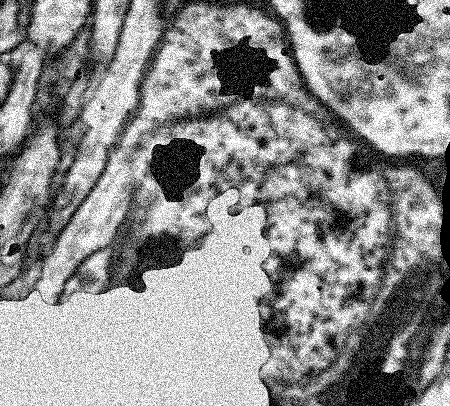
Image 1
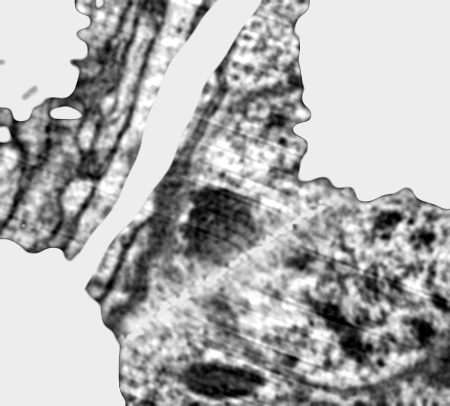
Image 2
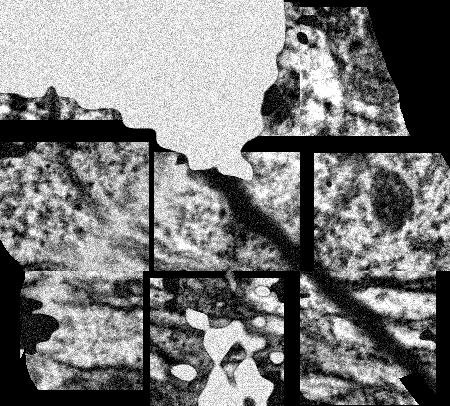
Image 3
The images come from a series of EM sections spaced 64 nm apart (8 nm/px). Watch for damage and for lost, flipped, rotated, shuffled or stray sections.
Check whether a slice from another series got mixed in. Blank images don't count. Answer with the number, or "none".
none

